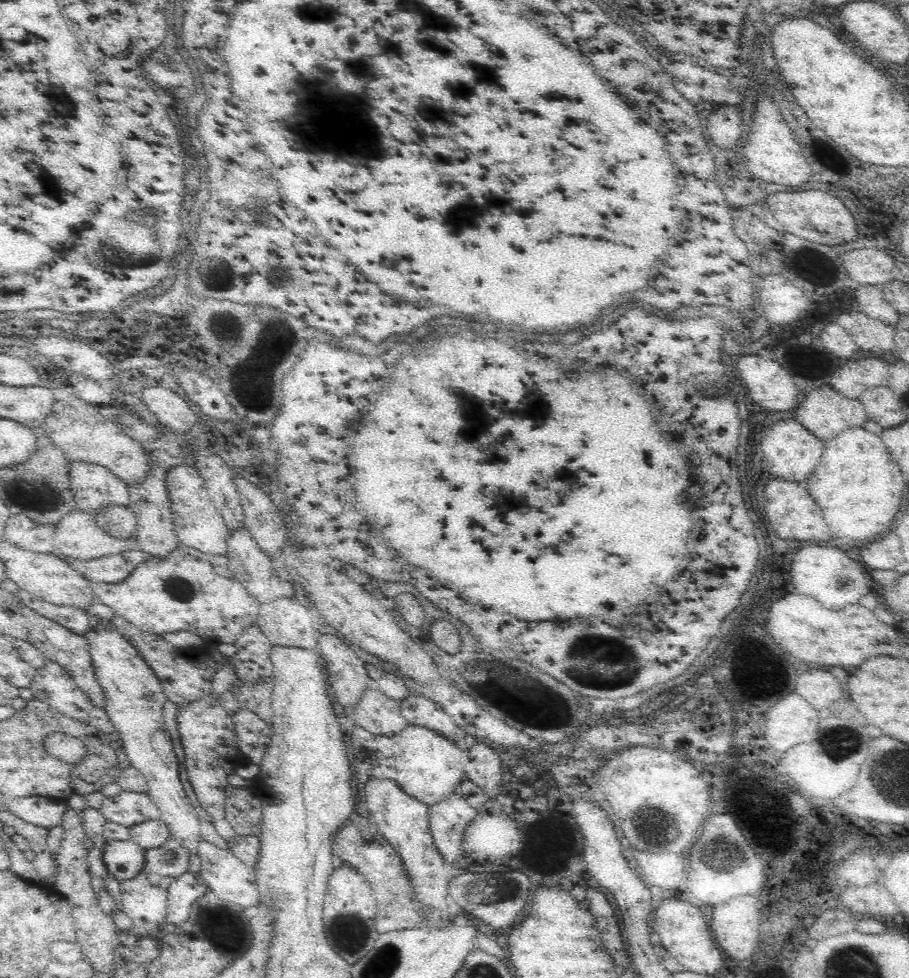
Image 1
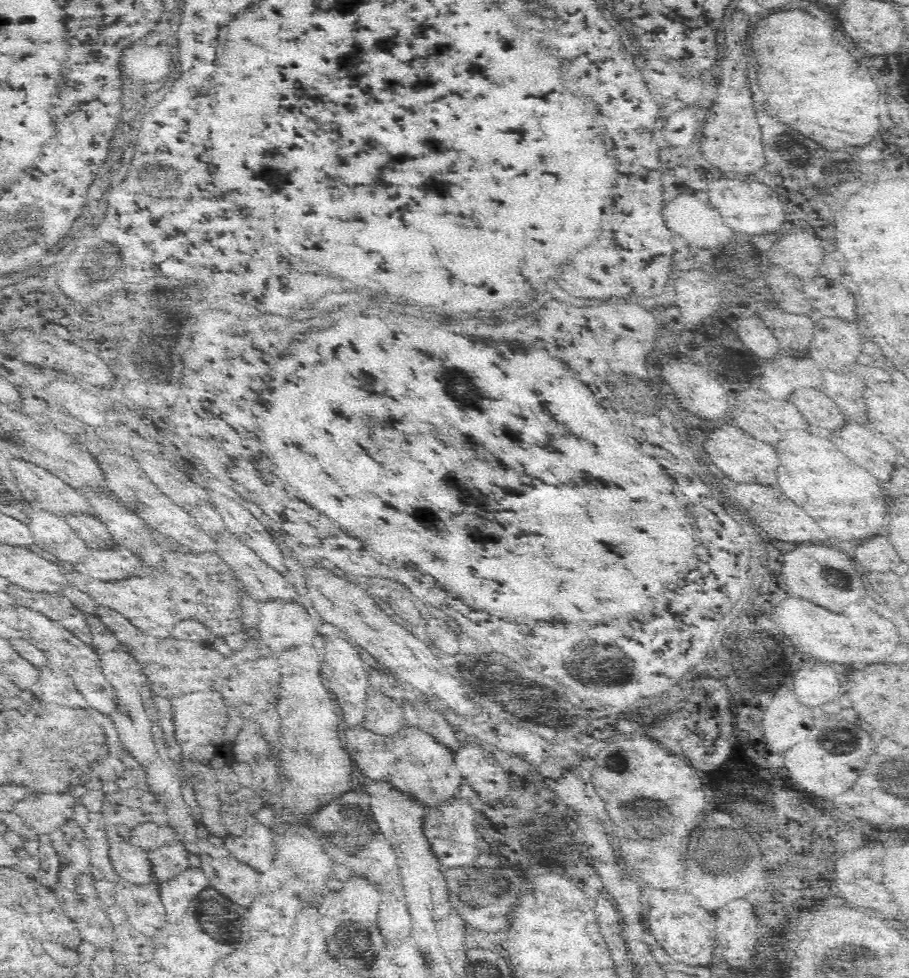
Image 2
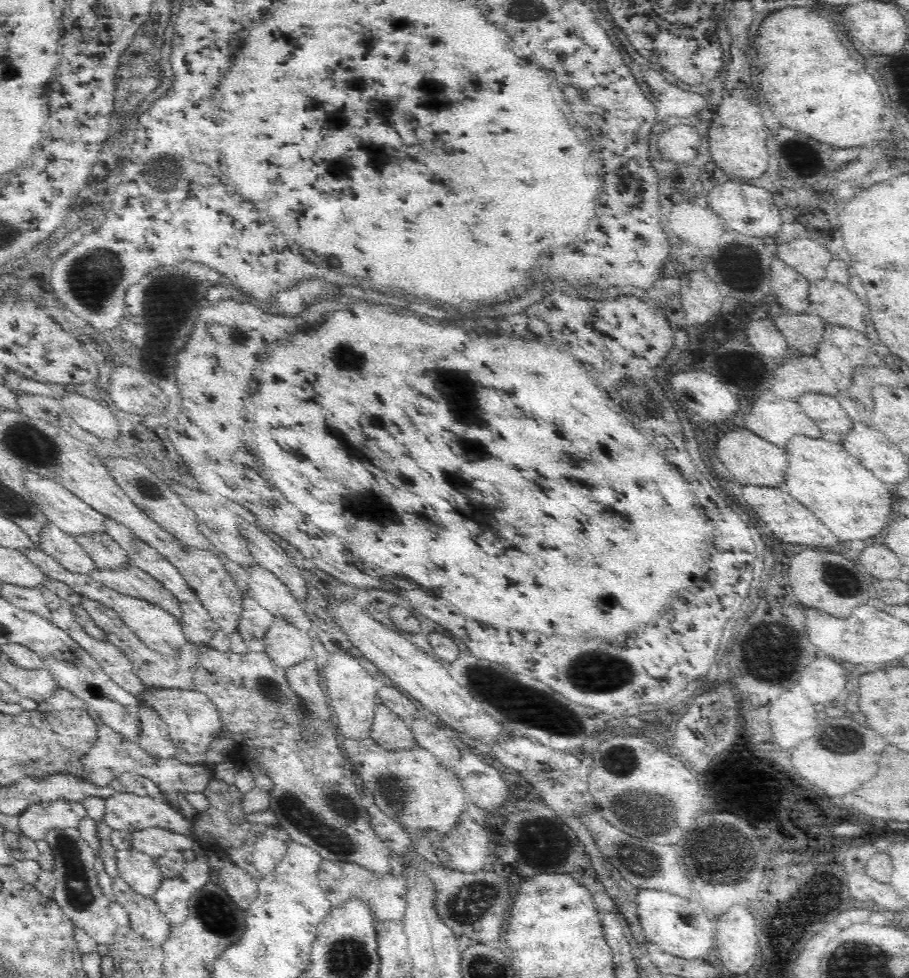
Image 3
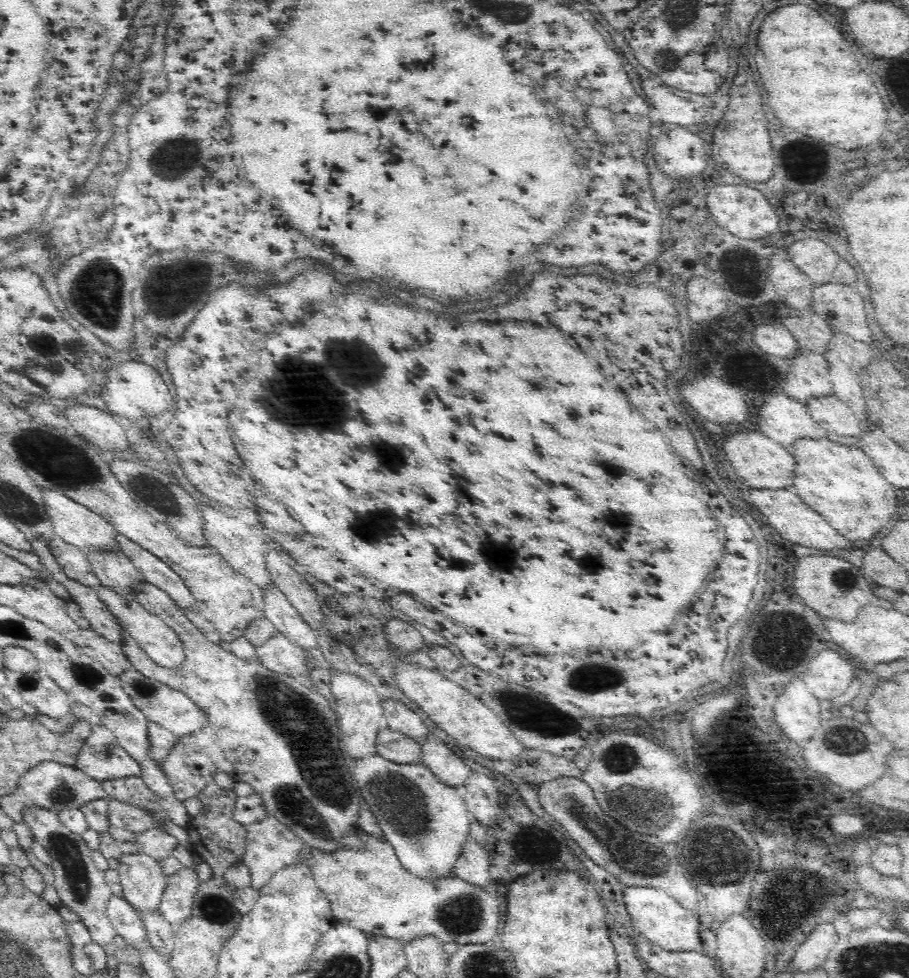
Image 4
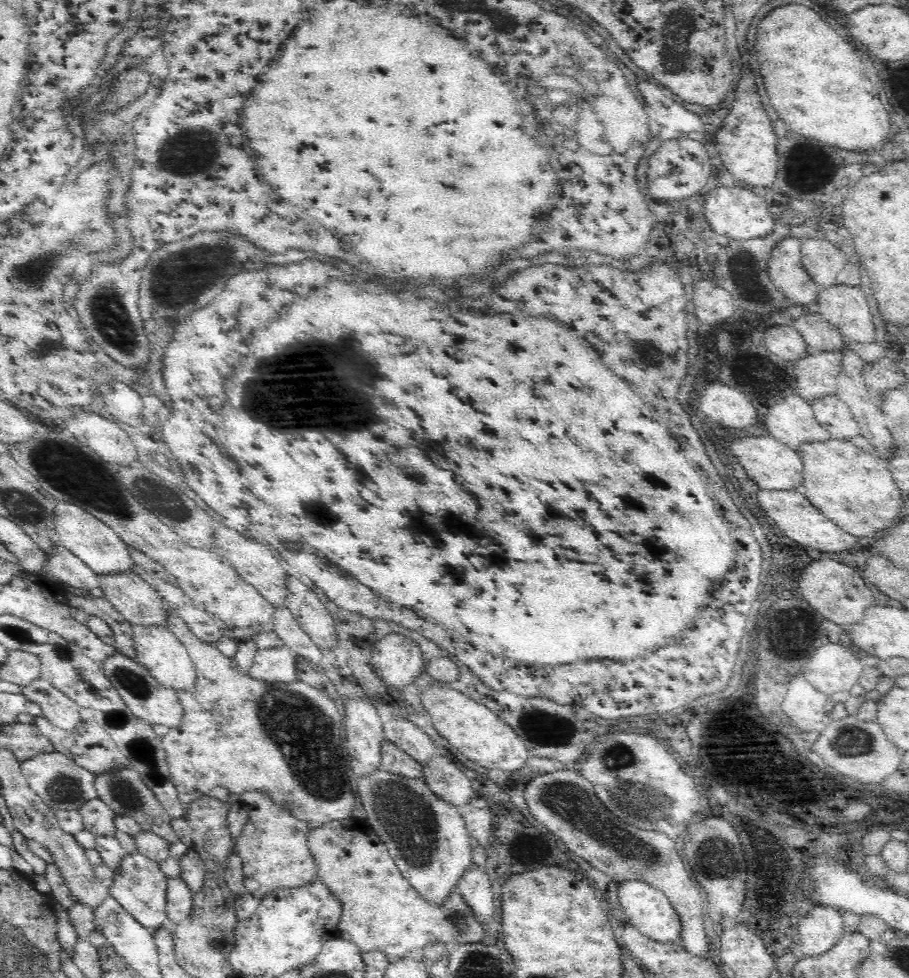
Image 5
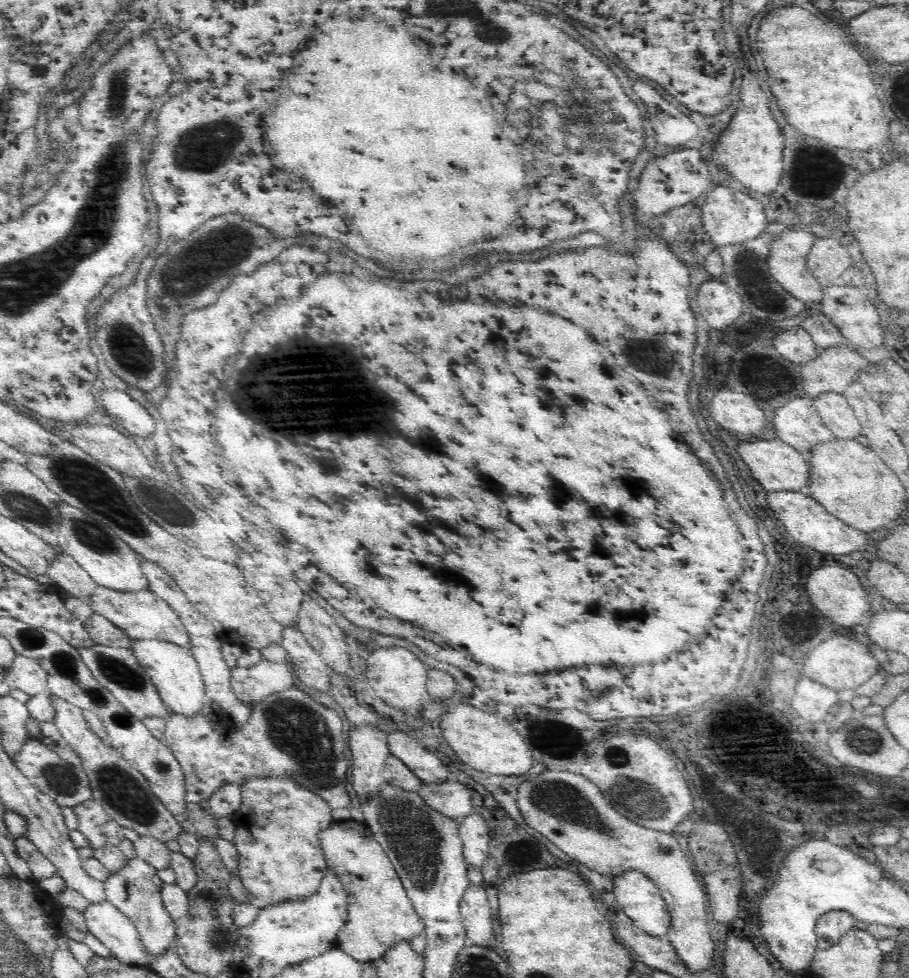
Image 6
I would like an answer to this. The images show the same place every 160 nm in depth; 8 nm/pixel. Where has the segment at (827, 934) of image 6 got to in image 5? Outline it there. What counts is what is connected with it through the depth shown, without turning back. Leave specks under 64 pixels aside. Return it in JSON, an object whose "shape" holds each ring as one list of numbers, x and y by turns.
{"shape":[[833,906,812,907,799,924,801,957,818,957,842,940,844,931,840,910]]}

